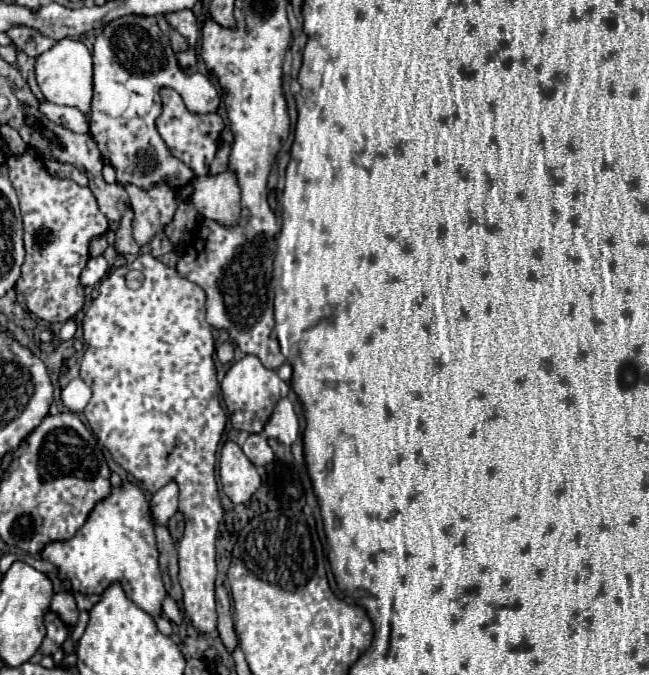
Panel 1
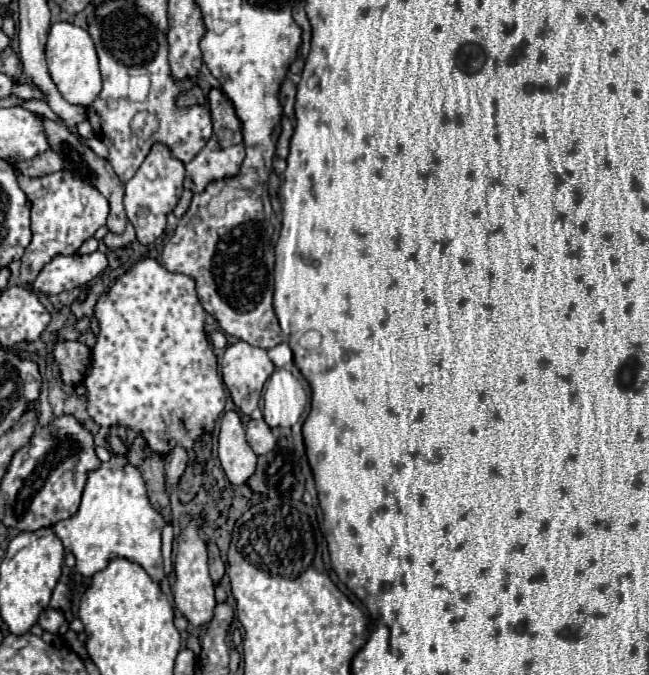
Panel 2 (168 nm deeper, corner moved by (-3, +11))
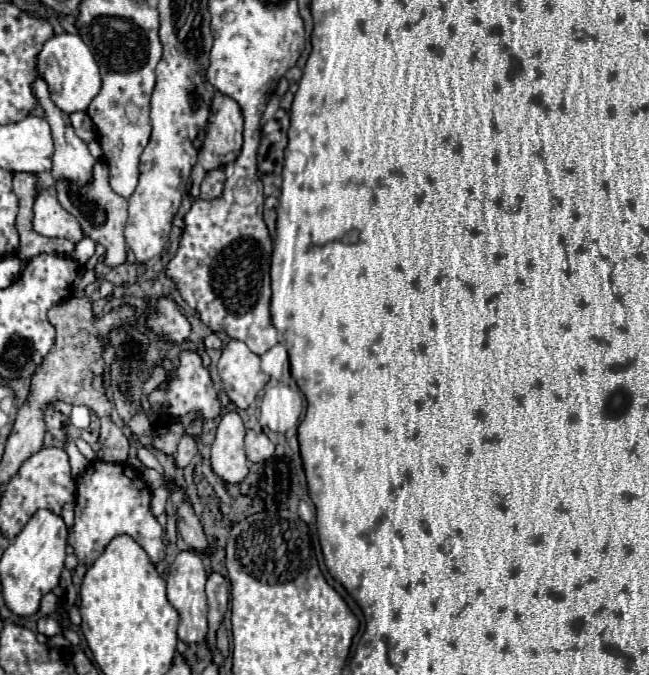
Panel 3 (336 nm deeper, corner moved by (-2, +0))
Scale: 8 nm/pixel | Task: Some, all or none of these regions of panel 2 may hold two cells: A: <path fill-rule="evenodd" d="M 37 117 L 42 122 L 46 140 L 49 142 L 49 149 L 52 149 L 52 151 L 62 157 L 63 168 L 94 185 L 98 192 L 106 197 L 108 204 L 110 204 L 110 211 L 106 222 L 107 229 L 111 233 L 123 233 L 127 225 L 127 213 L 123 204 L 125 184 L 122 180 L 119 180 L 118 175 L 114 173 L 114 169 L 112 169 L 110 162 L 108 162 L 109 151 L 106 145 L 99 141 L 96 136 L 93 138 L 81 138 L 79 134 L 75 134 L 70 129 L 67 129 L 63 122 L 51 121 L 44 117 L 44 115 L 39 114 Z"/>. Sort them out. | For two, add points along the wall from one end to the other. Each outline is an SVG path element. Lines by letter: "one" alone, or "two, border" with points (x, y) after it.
A: two, border (83, 138), (82, 141), (88, 147), (107, 160)

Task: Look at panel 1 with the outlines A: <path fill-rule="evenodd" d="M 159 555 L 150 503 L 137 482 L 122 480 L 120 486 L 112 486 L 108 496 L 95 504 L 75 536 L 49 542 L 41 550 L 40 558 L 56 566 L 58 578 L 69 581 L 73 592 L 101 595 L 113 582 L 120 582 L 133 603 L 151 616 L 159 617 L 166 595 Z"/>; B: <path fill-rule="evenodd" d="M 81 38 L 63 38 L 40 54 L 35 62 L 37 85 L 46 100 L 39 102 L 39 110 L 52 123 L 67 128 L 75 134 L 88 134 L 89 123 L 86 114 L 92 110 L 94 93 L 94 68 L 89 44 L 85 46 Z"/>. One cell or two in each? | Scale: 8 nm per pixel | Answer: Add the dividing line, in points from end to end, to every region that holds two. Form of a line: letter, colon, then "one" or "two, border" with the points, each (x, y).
A: one
B: two, border (46, 99), (57, 104), (76, 107), (84, 115)

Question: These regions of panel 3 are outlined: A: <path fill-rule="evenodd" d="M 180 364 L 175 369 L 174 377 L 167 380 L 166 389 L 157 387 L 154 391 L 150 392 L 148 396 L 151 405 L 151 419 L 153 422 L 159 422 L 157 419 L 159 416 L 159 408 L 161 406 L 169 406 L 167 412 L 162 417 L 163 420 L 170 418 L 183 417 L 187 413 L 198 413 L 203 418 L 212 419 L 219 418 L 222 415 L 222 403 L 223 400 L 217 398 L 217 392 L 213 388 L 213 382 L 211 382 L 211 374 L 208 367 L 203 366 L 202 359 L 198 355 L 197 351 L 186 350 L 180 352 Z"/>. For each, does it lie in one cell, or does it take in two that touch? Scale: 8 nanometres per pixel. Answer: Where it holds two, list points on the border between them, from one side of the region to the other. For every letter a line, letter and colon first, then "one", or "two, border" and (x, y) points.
A: one

